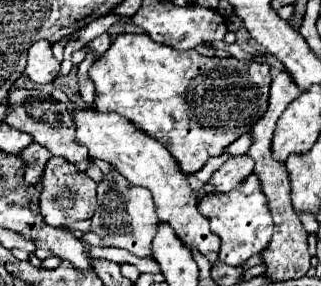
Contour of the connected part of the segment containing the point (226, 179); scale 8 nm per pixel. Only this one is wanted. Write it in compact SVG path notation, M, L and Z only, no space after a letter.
M241 155L227 159L227 163L223 163L223 167L211 177L209 183L215 185L215 191L227 193L233 187L237 187L241 181L245 181L245 175L251 173L253 173L253 159L249 159L249 155Z

